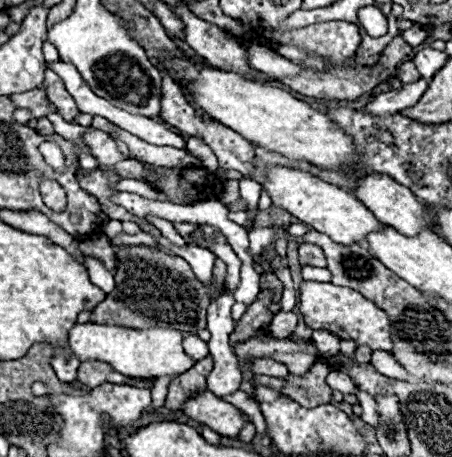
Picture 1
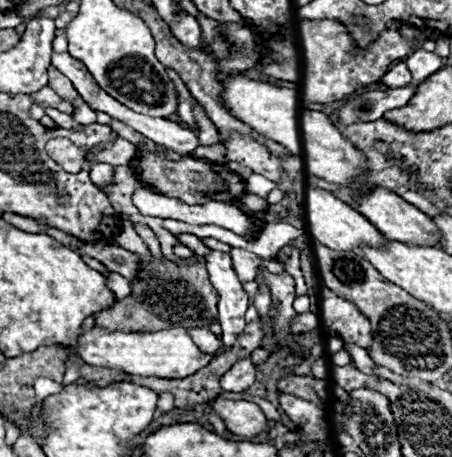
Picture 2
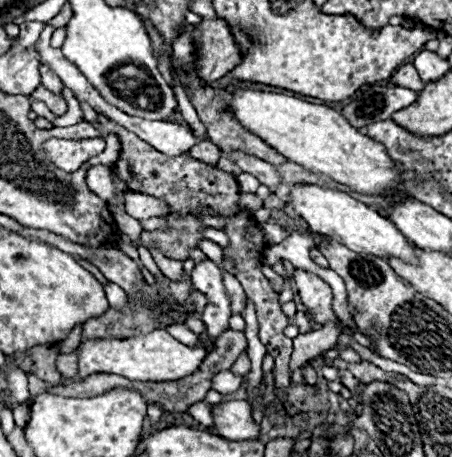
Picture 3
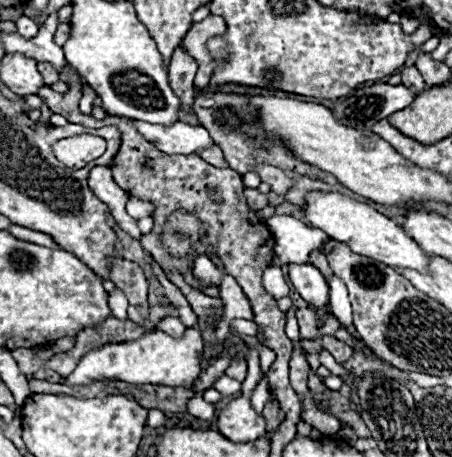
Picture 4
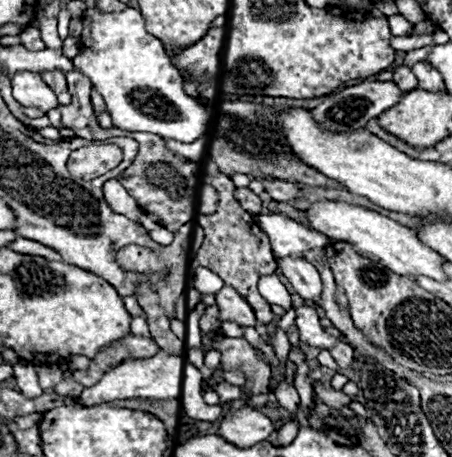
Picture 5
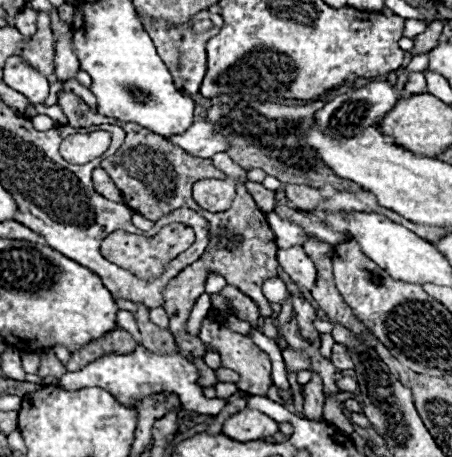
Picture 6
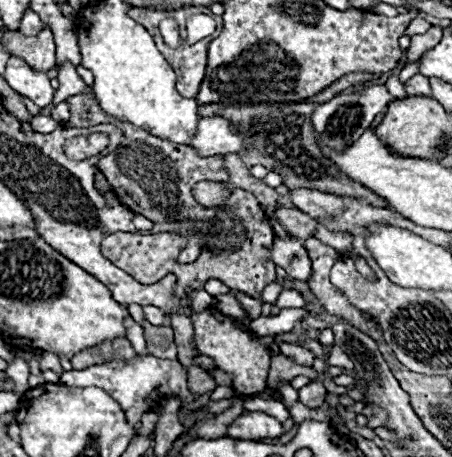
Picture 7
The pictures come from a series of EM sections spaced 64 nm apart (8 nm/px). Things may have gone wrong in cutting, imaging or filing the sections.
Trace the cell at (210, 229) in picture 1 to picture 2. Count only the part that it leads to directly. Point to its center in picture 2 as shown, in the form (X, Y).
(245, 263)

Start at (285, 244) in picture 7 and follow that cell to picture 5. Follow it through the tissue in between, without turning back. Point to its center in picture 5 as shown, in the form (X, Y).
(305, 279)

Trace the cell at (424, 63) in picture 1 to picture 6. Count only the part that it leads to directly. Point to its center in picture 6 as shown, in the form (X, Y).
(439, 86)

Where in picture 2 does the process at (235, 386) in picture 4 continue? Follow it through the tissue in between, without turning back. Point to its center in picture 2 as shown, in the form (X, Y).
(242, 375)

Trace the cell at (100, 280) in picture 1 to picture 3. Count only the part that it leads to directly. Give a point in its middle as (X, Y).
(117, 298)

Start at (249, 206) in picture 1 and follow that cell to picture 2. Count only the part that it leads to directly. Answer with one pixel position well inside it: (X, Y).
(257, 185)

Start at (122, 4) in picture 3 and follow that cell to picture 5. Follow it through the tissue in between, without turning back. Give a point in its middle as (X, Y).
(108, 3)

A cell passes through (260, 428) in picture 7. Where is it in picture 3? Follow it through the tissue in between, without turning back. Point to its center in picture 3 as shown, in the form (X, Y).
(232, 420)

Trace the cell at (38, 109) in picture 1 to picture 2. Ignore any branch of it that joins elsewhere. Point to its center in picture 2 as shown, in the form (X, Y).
(46, 97)

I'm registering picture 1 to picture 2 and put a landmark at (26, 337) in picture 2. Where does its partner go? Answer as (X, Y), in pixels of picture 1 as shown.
(21, 338)

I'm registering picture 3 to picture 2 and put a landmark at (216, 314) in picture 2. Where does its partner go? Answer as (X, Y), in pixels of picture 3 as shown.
(202, 315)

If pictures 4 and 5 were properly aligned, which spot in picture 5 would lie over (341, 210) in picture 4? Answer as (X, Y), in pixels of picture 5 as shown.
(337, 211)

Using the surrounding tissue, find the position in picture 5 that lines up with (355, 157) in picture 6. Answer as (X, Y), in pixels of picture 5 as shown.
(348, 157)

